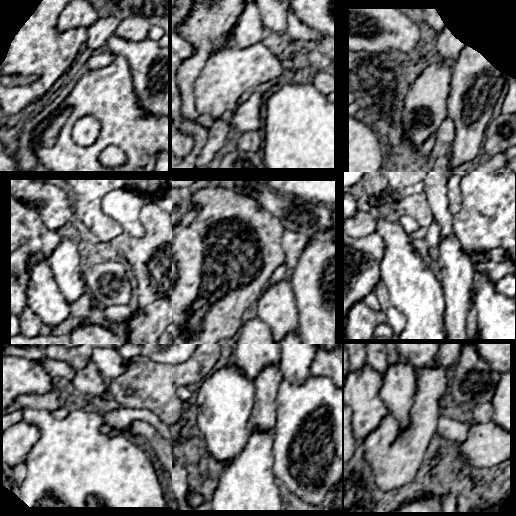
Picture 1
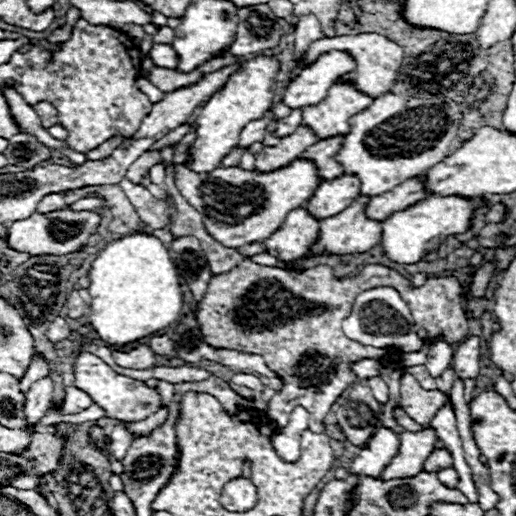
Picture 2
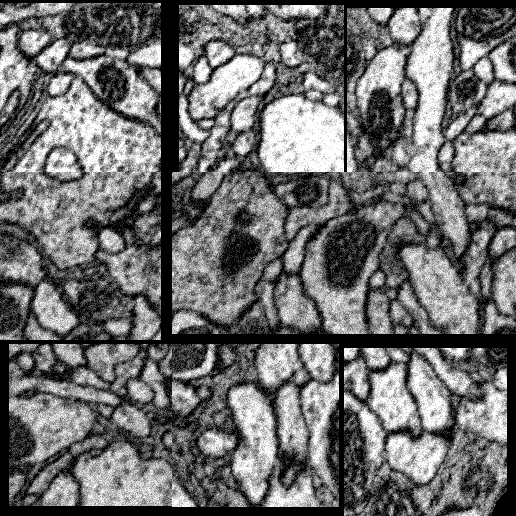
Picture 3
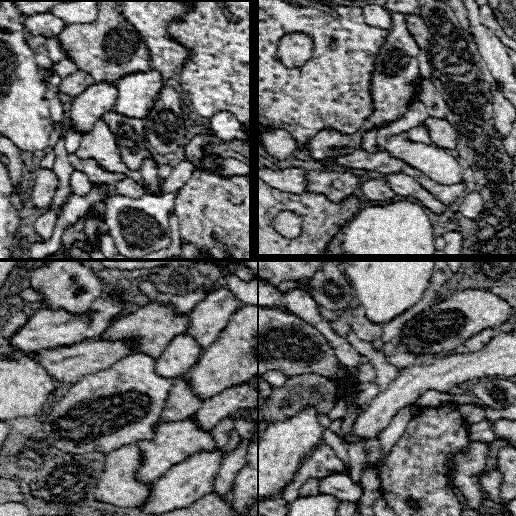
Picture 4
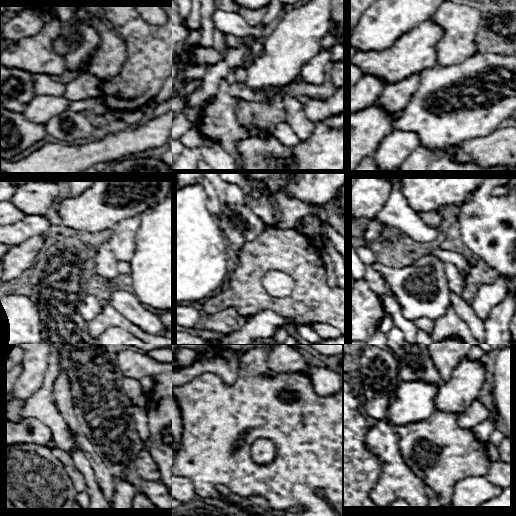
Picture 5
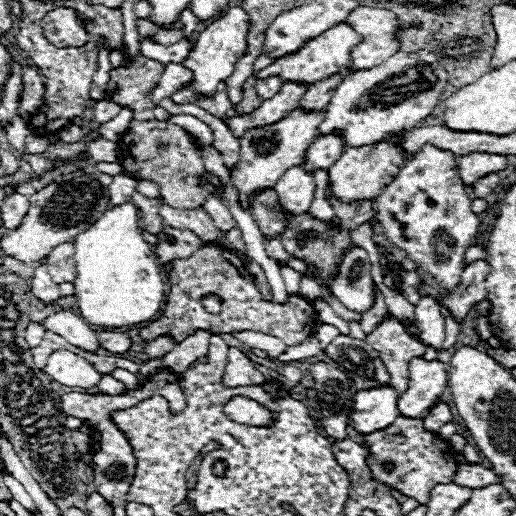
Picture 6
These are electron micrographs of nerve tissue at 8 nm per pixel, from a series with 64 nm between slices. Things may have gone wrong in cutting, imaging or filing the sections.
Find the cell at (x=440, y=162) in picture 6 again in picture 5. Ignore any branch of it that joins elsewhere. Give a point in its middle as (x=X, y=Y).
(x=509, y=236)

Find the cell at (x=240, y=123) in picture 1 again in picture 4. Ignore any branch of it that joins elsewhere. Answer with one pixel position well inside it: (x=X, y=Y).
(x=404, y=185)

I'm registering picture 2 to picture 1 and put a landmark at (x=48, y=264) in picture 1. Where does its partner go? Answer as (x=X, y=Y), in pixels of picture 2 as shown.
(x=375, y=477)

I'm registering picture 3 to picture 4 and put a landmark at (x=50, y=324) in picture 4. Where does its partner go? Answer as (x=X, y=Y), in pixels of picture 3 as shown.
(x=247, y=472)

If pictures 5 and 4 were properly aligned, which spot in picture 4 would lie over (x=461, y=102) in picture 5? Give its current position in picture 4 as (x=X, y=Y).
(x=107, y=407)

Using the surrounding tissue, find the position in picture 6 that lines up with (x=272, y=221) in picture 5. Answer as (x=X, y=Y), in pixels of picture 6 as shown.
(x=201, y=237)

